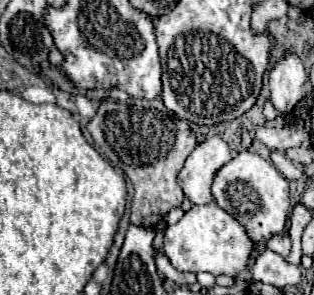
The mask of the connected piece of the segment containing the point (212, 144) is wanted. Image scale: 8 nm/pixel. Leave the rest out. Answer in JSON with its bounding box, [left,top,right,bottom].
[179,135,231,205]

